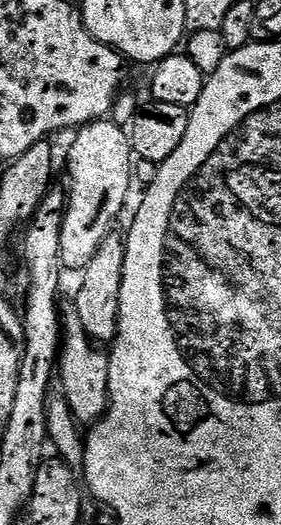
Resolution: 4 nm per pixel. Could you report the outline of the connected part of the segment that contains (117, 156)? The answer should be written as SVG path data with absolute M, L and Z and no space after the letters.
M107 118L87 123L75 132L76 140L68 151L67 207L61 233L61 265L83 272L84 266L98 253L98 245L113 234L116 218L124 211L128 190L132 187L132 140L129 132Z

